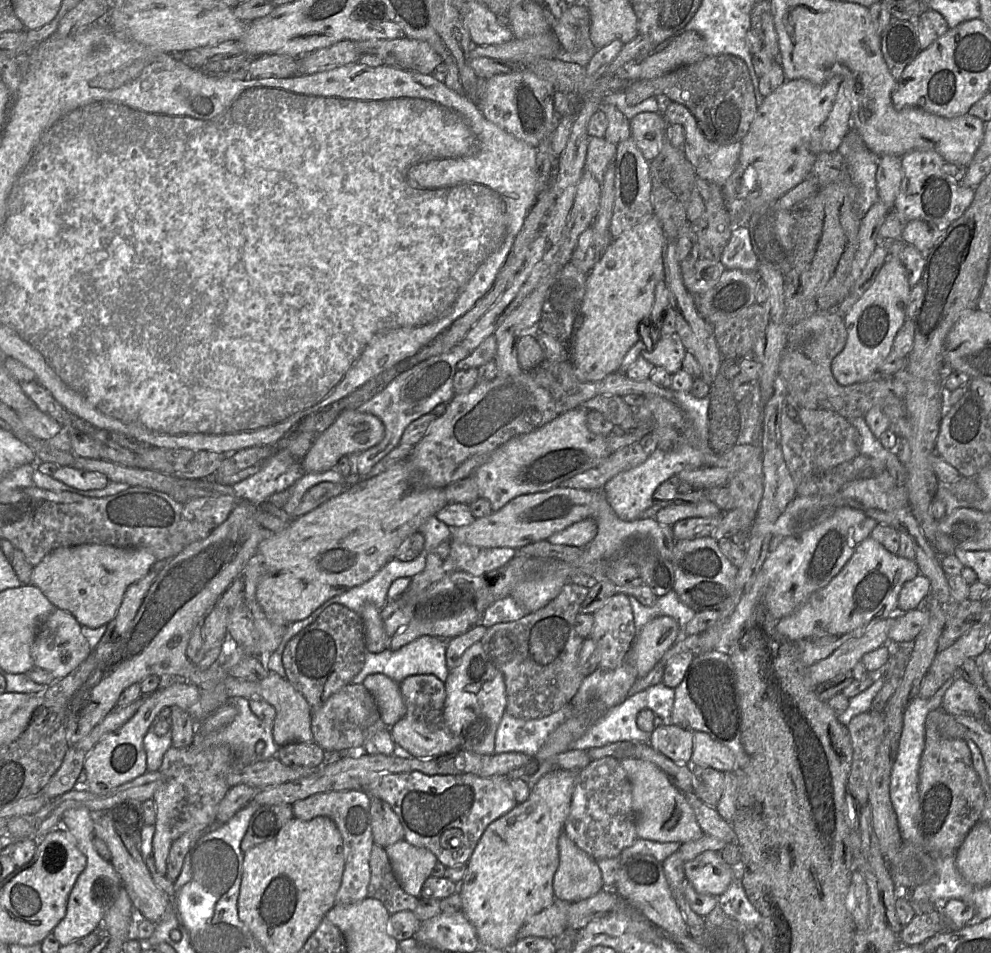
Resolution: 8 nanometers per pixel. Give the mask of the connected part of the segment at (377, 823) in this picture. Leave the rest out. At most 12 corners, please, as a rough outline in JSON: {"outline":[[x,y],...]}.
{"outline":[[369,796],[374,844],[386,848],[403,840],[391,806]]}

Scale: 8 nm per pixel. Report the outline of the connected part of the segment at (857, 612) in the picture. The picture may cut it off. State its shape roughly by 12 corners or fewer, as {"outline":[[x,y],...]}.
{"outline":[[868,537],[776,630],[806,666],[897,613],[915,560]]}

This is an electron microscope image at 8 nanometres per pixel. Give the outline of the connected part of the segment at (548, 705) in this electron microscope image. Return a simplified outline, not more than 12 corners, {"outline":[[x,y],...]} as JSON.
{"outline":[[565,584],[543,608],[480,641],[532,720],[584,680],[575,622],[590,588]]}

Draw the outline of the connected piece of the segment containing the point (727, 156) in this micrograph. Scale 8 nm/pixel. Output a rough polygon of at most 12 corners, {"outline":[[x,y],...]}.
{"outline":[[686,106],[663,114],[685,133],[685,157],[696,175],[722,187],[737,166],[741,141],[707,140]]}

